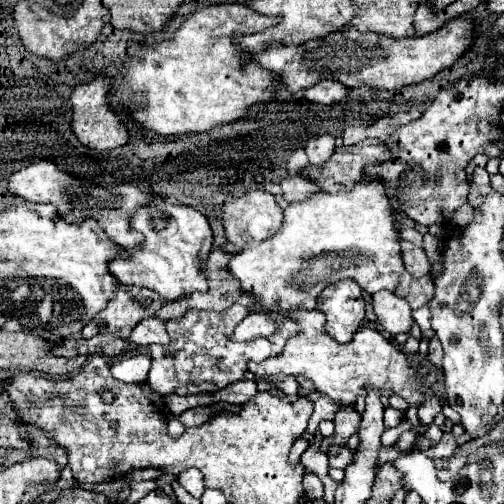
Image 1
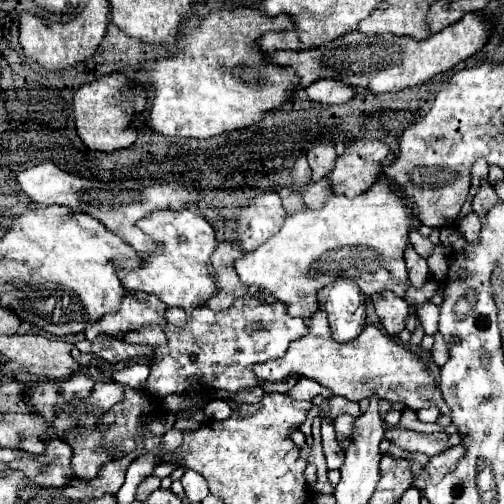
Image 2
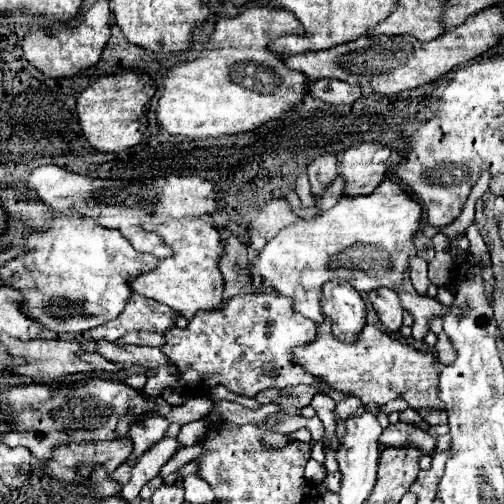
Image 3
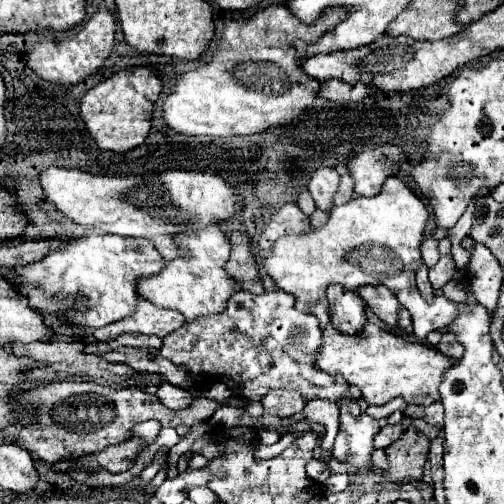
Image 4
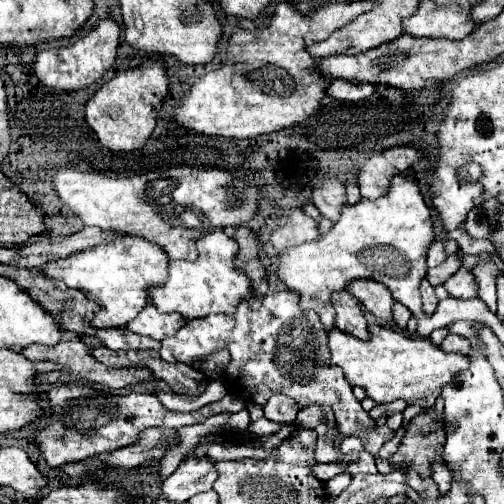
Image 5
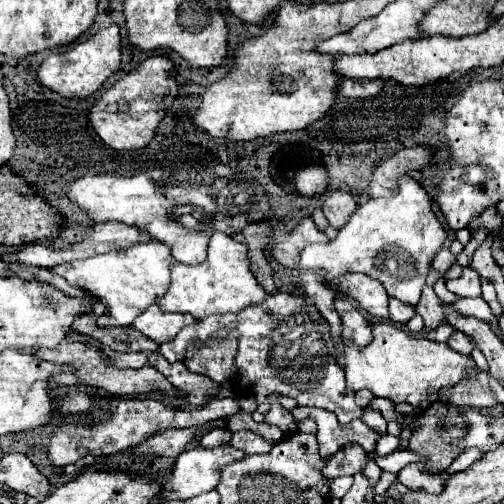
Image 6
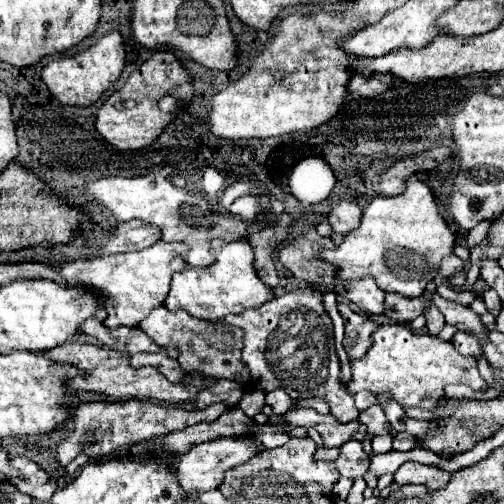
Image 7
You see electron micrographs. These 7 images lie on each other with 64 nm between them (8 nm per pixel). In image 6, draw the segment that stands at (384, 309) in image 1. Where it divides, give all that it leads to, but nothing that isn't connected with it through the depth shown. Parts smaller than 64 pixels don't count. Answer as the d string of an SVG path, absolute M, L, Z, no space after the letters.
M346 276L338 282L340 294L354 298L368 314L388 318L388 292L386 288L368 276Z

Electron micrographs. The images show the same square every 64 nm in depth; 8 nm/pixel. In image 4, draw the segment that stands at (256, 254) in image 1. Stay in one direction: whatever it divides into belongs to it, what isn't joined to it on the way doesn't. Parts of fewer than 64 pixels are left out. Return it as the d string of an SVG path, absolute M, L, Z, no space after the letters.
M396 176L388 178L380 190L380 194L372 196L372 198L364 198L364 196L354 196L350 202L332 208L332 212L328 214L328 222L320 228L310 228L304 234L288 234L282 236L274 242L274 246L270 248L270 252L266 254L266 258L262 260L262 266L266 270L266 274L276 282L276 286L288 294L294 294L296 298L296 308L300 312L312 314L316 318L328 318L328 312L324 310L324 292L328 284L344 284L344 276L348 276L352 272L352 264L364 264L364 286L378 286L384 284L386 288L390 288L398 302L408 310L412 316L412 324L414 324L414 336L422 342L426 340L426 334L432 330L438 330L442 326L448 324L448 320L456 319L460 314L468 314L468 306L464 303L448 302L444 296L436 296L436 300L426 302L414 282L414 272L420 268L422 258L420 258L420 242L422 242L422 234L426 228L426 220L428 220L428 210L426 206L420 202L420 198Z

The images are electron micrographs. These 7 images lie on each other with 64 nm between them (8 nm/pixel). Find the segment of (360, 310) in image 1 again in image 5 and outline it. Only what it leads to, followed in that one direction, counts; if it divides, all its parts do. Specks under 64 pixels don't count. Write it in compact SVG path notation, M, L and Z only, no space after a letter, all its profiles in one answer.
M332 292L332 304L336 308L336 328L342 332L348 332L360 340L368 340L368 330L366 330L366 318L362 314L360 302L348 292Z

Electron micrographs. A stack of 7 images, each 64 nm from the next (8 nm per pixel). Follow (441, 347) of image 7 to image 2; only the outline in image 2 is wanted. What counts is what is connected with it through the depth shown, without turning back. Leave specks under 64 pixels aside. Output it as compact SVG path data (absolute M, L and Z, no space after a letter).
M322 310L306 318L306 326L308 326L306 336L290 342L290 348L284 358L258 364L258 370L254 370L254 374L260 380L276 382L294 372L316 380L318 384L328 388L334 396L342 396L352 402L370 398L374 394L390 402L402 402L412 410L420 410L420 408L428 408L430 404L436 404L442 414L450 414L450 408L438 396L436 382L432 374L426 370L426 364L416 354L412 354L406 346L400 346L390 336L382 334L376 326L366 326L360 332L360 336L356 336L348 344L338 344L330 336L328 318Z

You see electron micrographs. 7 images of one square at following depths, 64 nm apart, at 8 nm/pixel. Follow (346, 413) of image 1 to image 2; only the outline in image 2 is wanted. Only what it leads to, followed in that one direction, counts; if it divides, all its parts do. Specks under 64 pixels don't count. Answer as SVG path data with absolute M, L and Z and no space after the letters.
M340 414L336 420L334 420L334 428L336 428L336 440L338 442L344 442L352 434L353 425L356 418L348 414Z

